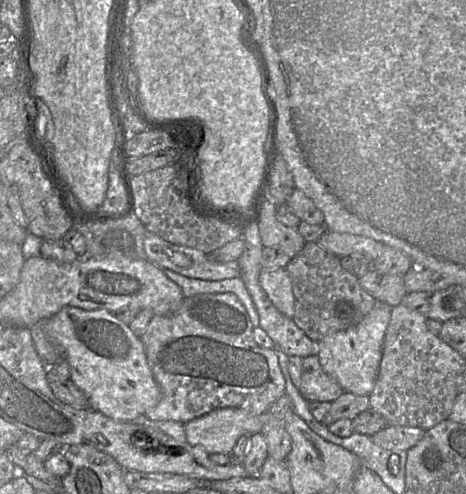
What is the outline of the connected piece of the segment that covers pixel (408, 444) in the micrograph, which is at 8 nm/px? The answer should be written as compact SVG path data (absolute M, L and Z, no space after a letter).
M386 425L370 437L376 445L384 450L407 451L422 439L424 433L425 430L419 427Z

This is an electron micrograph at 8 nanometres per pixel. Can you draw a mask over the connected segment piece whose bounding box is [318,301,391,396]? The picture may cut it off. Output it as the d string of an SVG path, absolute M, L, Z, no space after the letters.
M376 301L372 310L357 324L335 332L318 342L318 358L322 369L344 390L358 396L369 396L374 388L383 354L385 333L391 307Z

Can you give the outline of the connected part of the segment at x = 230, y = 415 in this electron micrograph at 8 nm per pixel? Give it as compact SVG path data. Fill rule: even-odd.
M218 408L185 423L184 430L189 444L201 446L208 454L228 455L240 436L262 432L262 428L268 417L268 411L259 415L253 415L238 408Z

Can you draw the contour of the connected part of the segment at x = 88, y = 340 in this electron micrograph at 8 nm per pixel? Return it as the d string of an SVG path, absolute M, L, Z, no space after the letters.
M66 306L44 322L47 336L60 345L70 366L71 381L83 391L89 402L89 409L121 422L144 416L161 399L161 391L148 364L143 343L134 335L129 325L105 309L83 310Z

